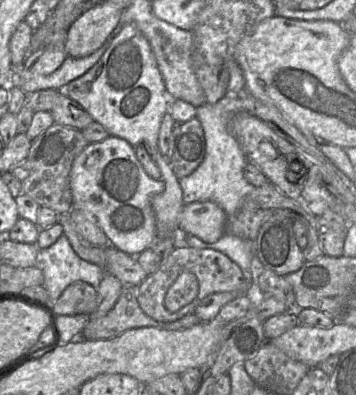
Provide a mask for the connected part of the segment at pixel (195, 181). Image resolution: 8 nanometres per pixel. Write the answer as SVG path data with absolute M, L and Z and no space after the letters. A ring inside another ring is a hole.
M226 92L218 102L205 103L196 108L196 118L204 130L206 152L199 167L179 180L184 205L197 201L212 201L219 205L228 217L236 213L243 200L254 189L244 177L244 168L248 162L246 156L229 130L230 118L241 110L245 109L237 92Z

